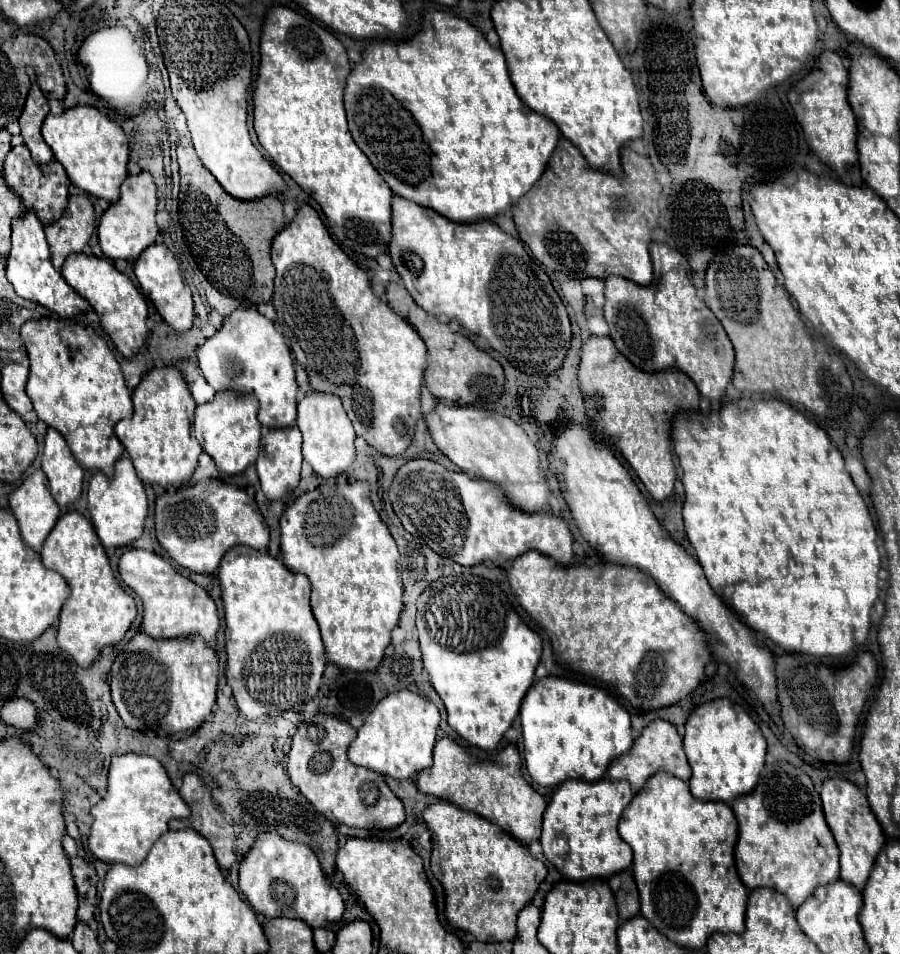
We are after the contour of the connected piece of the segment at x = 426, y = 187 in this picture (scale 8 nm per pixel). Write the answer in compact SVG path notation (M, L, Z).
M424 10L418 34L410 39L404 38L398 42L380 42L380 40L372 42L364 50L362 62L348 76L348 84L344 90L344 106L346 106L348 126L350 126L350 132L354 136L354 142L368 156L372 166L380 172L384 182L390 186L390 190L404 200L416 202L424 208L438 212L440 216L448 218L450 222L460 222L460 224L494 220L498 214L512 210L512 206L516 206L516 202L524 194L528 194L528 190L532 190L532 186L536 186L536 182L542 178L542 174L544 174L544 170L552 158L552 152L556 150L556 144L560 140L558 128L552 126L552 122L548 118L544 118L544 116L536 114L534 110L530 110L528 106L524 106L524 102L518 98L514 84L510 80L508 68L506 68L504 54L500 50L492 48L486 42L486 38L482 34L478 34L478 30L470 22L456 18L456 16L450 16L444 10Z

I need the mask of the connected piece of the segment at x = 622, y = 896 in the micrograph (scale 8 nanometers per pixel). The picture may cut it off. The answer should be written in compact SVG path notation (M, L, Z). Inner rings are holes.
M624 870L620 874L614 874L612 878L608 878L608 884L614 892L620 920L638 916L640 914L640 900L638 900L638 890L636 890L636 884L634 884L632 872Z

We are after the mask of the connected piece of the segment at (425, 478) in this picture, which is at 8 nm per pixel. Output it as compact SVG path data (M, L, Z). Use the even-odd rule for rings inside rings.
M410 460L398 470L390 486L390 502L402 526L412 536L466 568L486 560L504 564L528 550L538 550L564 566L574 560L572 534L562 518L514 510L492 482L472 480L464 472L450 472L430 460Z

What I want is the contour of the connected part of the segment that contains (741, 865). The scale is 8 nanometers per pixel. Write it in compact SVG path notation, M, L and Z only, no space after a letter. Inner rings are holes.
M784 760L768 764L756 790L736 798L732 810L738 820L734 858L740 880L748 890L776 890L798 910L818 886L832 884L840 878L838 846L824 820L820 794L802 770Z

